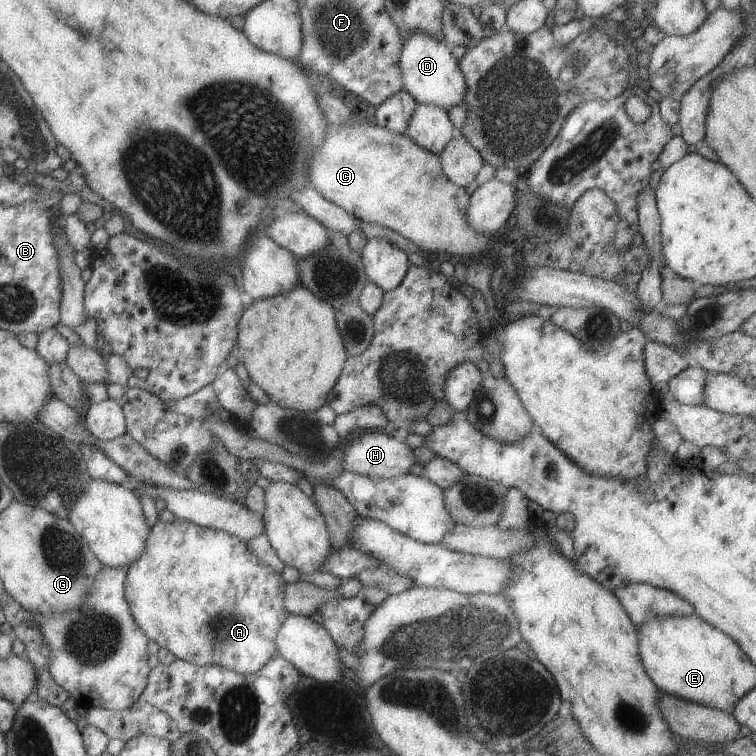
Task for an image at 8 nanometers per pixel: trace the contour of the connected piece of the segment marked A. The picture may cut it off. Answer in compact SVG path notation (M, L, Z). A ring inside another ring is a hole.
M174 517L170 521L157 520L151 527L149 536L145 538L143 554L128 566L125 576L124 595L130 616L145 633L146 638L153 640L159 649L168 650L175 659L184 660L197 666L220 666L245 676L245 674L257 674L257 670L261 670L273 656L279 656L277 646L275 646L275 636L277 636L279 626L281 626L283 620L289 616L289 613L283 607L283 594L281 594L283 586L285 586L285 582L281 578L281 571L274 572L267 564L259 560L255 553L253 554L247 548L245 541L225 531L199 526L193 524L193 522Z

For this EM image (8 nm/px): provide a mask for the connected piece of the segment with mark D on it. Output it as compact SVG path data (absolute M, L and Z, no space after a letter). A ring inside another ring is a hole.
M411 32L409 38L402 41L399 54L399 70L405 89L416 104L430 104L443 110L464 104L465 81L457 60L451 55L451 46L437 40L425 32Z

